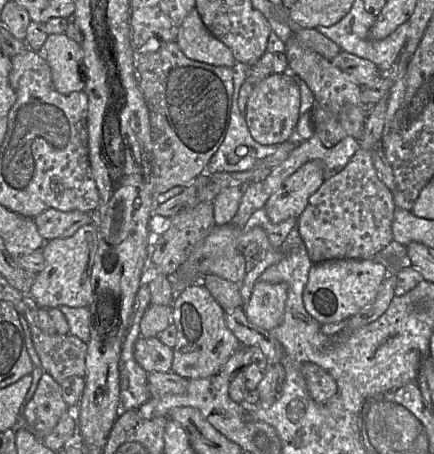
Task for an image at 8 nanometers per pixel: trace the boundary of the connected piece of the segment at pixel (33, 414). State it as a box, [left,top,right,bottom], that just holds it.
[24,371,70,437]

